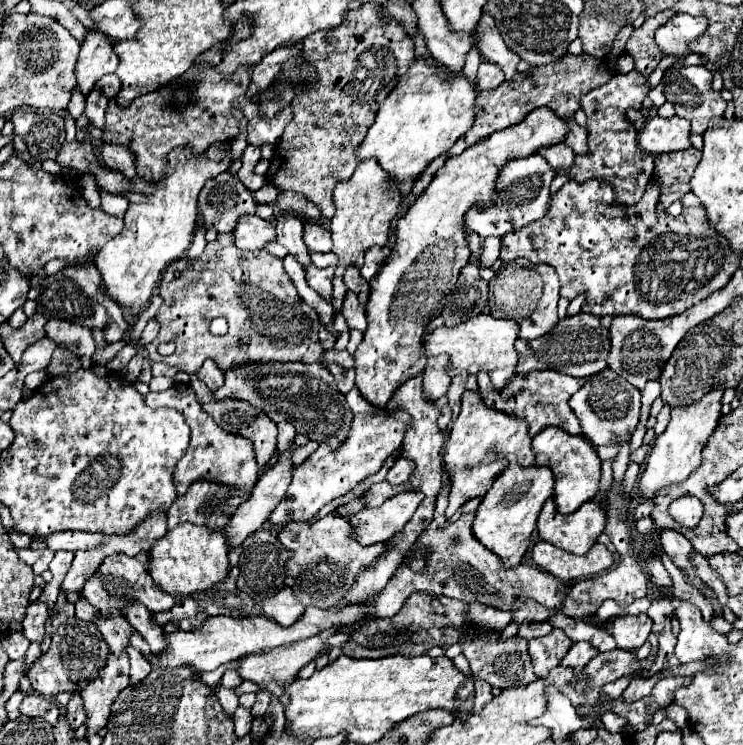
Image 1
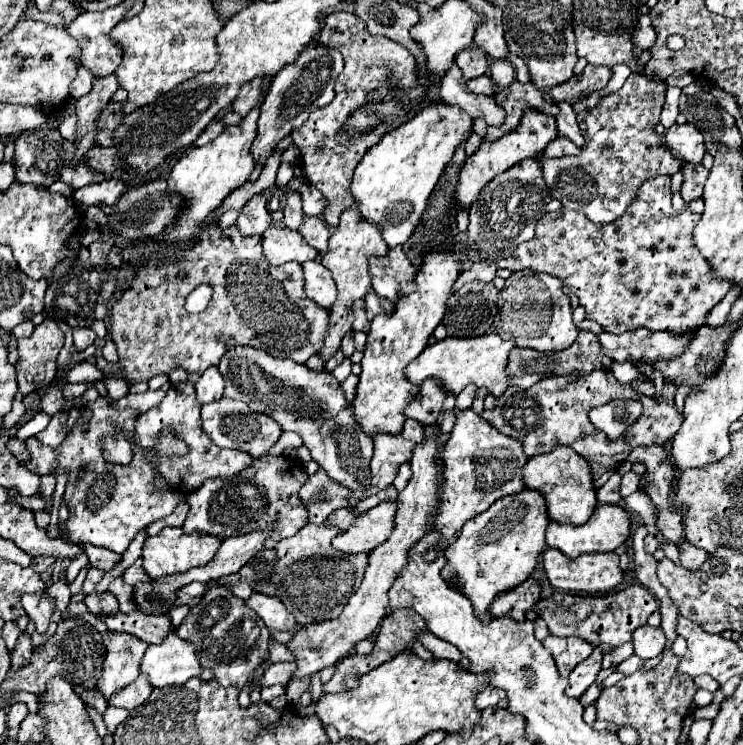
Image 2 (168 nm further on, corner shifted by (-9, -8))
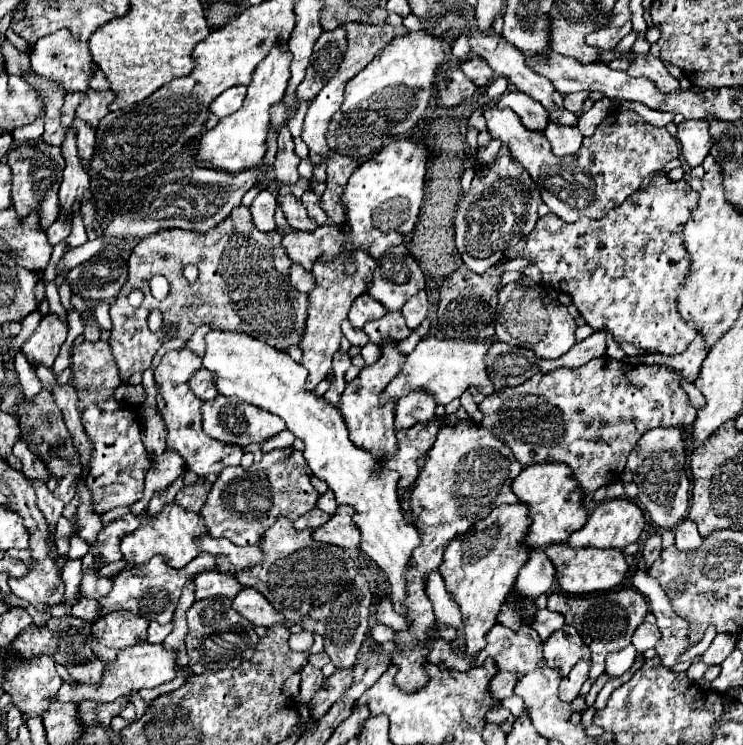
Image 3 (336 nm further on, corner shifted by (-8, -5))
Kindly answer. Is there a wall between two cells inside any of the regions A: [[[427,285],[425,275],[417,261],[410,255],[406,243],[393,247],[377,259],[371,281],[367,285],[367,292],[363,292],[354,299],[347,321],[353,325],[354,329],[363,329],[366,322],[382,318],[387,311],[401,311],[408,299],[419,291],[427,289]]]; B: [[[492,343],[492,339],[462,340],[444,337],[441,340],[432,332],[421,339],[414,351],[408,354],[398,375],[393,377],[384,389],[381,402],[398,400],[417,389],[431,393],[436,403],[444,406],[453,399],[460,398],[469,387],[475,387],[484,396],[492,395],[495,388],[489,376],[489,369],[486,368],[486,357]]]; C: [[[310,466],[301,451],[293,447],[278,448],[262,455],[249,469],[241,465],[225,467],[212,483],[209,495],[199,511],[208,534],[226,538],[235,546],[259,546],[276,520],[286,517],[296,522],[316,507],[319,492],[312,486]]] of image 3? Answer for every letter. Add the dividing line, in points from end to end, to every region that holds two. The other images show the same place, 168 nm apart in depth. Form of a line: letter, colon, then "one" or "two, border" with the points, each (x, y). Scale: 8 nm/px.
A: two, border (366, 292), (377, 300), (387, 310)
B: one
C: one

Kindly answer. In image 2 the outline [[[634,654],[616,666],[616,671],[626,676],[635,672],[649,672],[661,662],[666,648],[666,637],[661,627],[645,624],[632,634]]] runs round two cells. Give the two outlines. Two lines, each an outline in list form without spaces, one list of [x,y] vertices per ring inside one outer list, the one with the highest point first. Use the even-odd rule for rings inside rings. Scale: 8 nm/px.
[[[645,624],[632,634],[634,654],[643,660],[649,660],[664,653],[666,637],[661,627]]]
[[[661,653],[659,656],[655,656],[655,658],[643,660],[639,658],[639,656],[636,656],[636,654],[632,654],[628,659],[625,659],[621,664],[616,666],[616,671],[626,676],[635,674],[635,672],[649,672],[649,670],[653,670],[653,668],[661,662],[663,655],[664,654]]]

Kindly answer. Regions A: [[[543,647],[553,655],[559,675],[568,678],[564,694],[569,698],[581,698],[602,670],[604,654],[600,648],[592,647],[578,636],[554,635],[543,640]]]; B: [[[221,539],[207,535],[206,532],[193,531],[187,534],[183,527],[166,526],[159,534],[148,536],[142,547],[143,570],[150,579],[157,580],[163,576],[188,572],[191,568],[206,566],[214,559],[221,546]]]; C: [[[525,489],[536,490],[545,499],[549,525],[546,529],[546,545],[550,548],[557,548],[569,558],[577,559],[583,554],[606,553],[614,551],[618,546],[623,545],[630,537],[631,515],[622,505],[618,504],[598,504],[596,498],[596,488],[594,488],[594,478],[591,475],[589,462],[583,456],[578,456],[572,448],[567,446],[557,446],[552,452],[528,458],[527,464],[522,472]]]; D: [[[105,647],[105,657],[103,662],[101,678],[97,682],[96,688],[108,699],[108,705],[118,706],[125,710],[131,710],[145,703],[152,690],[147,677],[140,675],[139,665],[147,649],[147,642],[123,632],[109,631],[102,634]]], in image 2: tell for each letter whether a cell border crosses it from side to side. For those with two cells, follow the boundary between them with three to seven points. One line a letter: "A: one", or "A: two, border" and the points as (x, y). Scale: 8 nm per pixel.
A: two, border (594, 647), (568, 674), (568, 677)
B: one
C: two, border (598, 504), (586, 522), (580, 525), (550, 521)
D: two, border (139, 674), (126, 686), (117, 690), (109, 699)

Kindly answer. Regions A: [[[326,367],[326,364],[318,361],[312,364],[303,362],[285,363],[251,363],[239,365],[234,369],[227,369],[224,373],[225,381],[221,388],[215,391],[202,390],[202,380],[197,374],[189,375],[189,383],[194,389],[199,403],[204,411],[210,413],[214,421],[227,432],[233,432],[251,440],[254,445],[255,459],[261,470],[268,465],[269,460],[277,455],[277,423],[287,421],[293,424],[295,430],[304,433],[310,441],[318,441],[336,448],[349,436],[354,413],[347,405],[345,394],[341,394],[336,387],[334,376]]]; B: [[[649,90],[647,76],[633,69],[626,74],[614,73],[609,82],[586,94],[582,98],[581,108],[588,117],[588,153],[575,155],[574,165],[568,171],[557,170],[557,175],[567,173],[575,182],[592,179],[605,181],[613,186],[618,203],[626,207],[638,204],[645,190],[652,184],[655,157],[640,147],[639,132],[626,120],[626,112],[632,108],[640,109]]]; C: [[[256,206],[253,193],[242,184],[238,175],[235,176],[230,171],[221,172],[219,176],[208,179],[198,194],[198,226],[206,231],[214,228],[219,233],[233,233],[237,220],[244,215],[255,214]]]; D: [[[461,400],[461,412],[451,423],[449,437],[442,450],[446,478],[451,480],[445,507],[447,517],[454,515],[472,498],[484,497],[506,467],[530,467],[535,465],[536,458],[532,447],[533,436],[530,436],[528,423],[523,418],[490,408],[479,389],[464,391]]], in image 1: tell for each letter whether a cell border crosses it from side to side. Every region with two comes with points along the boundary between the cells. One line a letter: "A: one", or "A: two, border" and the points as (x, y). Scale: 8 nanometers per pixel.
A: two, border (211, 391), (214, 398), (239, 398), (248, 401), (259, 407), (276, 423)
B: one
C: one
D: one

